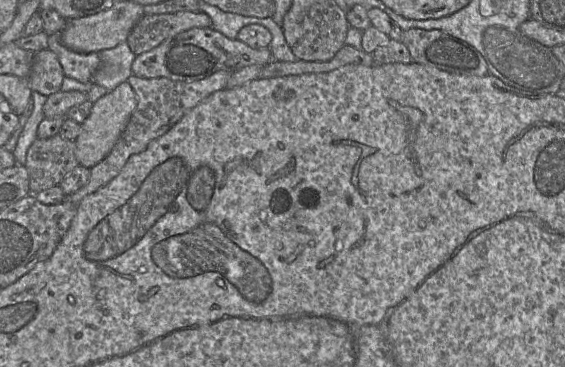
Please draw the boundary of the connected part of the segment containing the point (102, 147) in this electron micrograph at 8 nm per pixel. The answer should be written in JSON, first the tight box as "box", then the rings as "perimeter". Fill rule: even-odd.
{"box":[74,82,136,169],"perimeter":[[[128,82],[119,84],[92,104],[91,112],[81,124],[81,132],[74,141],[75,156],[79,165],[91,169],[111,152],[136,107],[136,94]]]}

